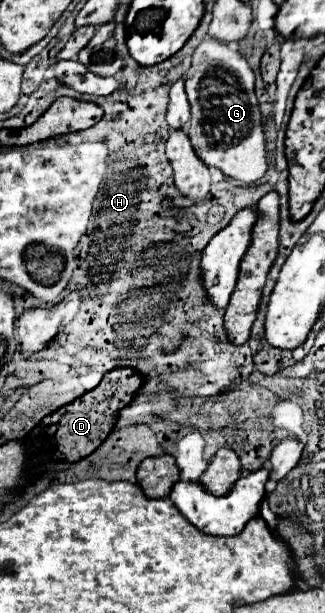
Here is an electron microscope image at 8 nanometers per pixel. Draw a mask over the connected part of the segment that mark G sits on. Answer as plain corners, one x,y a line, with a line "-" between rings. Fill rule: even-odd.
209,34
193,52
193,62
185,78
185,92
191,104
189,138
207,166
219,168
225,176
243,184
255,184
267,170
265,136
261,130
261,112
255,98
255,74
247,60

